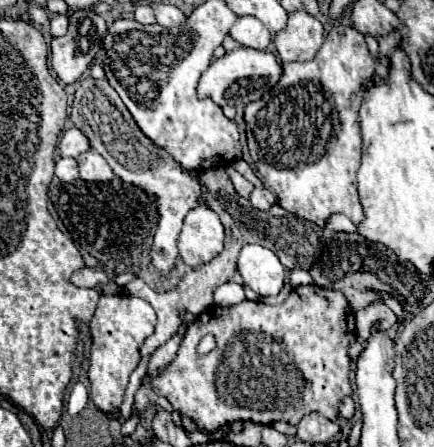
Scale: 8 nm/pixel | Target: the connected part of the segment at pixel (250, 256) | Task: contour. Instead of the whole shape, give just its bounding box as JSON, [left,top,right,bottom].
[238,244,284,296]

